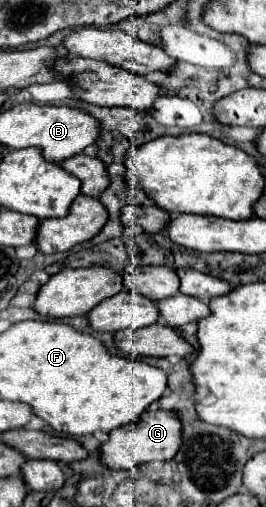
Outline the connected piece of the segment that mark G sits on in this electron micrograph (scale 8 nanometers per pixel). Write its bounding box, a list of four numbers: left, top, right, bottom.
[99,410,181,472]

